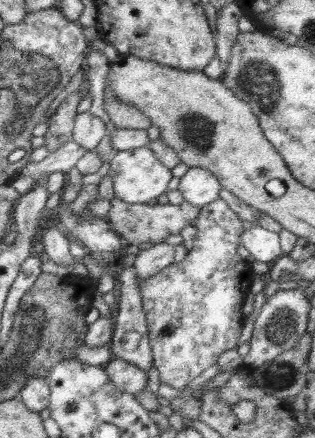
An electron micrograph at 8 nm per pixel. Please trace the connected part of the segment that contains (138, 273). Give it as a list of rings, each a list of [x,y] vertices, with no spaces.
[[[165,241],[153,244],[149,249],[141,250],[135,257],[134,273],[139,285],[146,283],[149,277],[159,274],[165,267],[174,263],[175,245]]]

